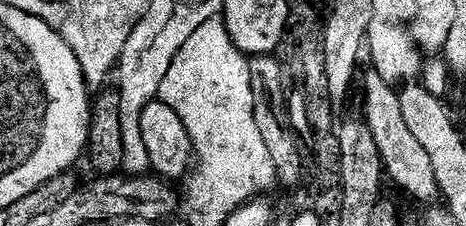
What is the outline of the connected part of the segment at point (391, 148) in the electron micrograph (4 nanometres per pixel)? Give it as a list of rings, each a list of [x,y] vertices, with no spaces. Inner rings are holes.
[[[371,70],[368,71],[367,81],[363,84],[363,96],[363,108],[367,111],[365,123],[373,142],[377,142],[386,179],[390,183],[392,180],[401,191],[408,192],[415,200],[438,201],[440,194],[437,174],[433,174],[433,164],[429,162],[429,154],[425,154],[421,142],[417,142],[417,138],[413,138],[413,134],[409,132],[409,125],[405,123],[405,118],[401,118],[399,92]]]

